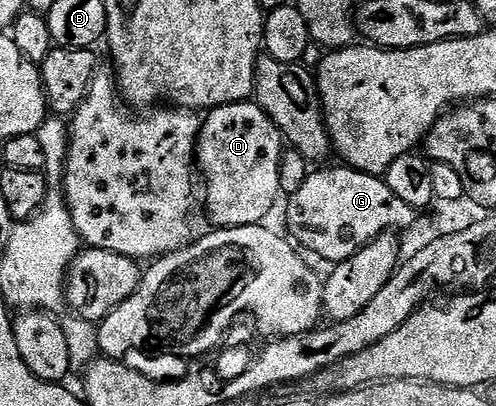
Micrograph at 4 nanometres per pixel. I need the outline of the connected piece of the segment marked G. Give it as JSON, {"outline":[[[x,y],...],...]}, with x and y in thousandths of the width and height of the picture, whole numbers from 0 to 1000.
{"outline":[[[702,409],[685,411],[673,424],[623,424],[599,453],[609,451],[583,493],[589,589],[601,603],[617,601],[635,628],[665,640],[671,655],[708,638],[746,591],[774,571],[831,564],[825,559],[845,532],[843,515],[821,507],[821,498],[788,478],[788,458],[780,458],[770,436],[722,424]]]}

